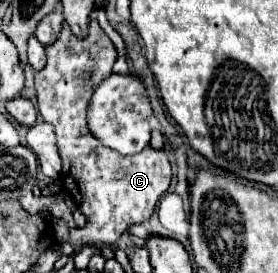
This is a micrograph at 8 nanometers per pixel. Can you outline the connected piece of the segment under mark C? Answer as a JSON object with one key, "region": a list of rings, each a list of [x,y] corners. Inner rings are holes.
{"region":[[[97,20],[89,22],[89,34],[85,38],[71,34],[69,24],[65,22],[57,42],[47,46],[45,68],[35,74],[39,114],[55,128],[57,136],[57,150],[63,162],[61,182],[87,218],[85,228],[71,230],[69,240],[57,244],[57,254],[71,254],[79,246],[97,242],[113,246],[131,224],[147,222],[151,218],[157,200],[165,194],[171,182],[171,164],[165,150],[145,146],[141,154],[125,158],[117,154],[117,150],[101,146],[85,126],[89,94],[93,94],[93,86],[97,86],[101,78],[107,78],[113,72],[115,60],[117,50]]]}

